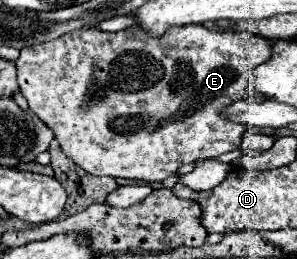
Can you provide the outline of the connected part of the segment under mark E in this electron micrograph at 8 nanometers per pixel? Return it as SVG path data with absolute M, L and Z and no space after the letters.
M176 26L176 30L168 30L164 38L126 38L124 30L120 32L102 32L98 28L82 28L74 30L70 34L64 34L56 40L42 42L36 46L26 46L20 50L20 58L16 60L18 68L18 84L20 92L28 100L30 110L54 132L62 152L88 170L88 174L94 176L112 176L112 178L128 178L128 180L144 180L144 182L162 182L168 176L174 176L180 166L204 158L216 158L224 152L240 148L240 138L246 132L248 126L244 124L234 124L234 122L224 122L220 118L220 106L228 106L228 102L234 102L238 98L252 98L252 100L262 100L260 94L252 94L248 88L248 80L252 76L252 70L260 64L266 62L272 54L272 42L270 38L252 34L252 32L220 32L220 30L210 30L206 26Z

